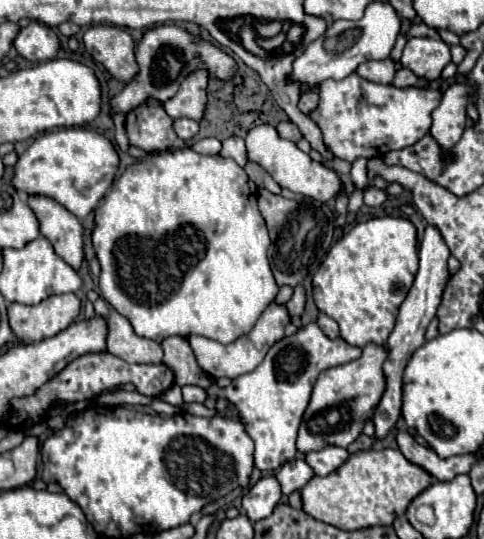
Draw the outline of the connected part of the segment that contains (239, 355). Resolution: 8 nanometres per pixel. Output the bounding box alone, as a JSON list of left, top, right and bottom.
[188,301,290,379]

